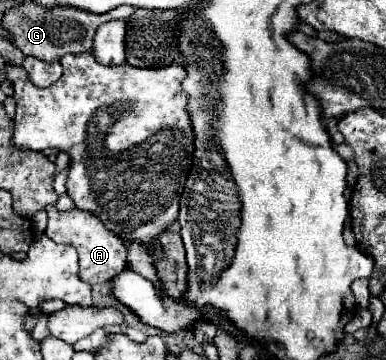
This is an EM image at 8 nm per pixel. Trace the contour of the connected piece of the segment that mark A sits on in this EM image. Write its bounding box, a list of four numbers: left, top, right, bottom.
[45,206,127,282]

